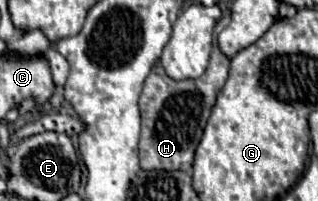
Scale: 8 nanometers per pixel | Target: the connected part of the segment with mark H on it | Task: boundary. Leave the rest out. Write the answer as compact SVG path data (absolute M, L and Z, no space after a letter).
M222 17L214 27L214 45L212 59L206 73L198 79L174 81L170 79L162 65L154 65L146 77L142 95L140 95L140 115L142 115L142 135L140 135L140 165L146 171L188 171L194 161L194 151L200 143L202 131L214 107L218 91L228 79L230 59L222 55L218 47L218 33L230 23L230 17Z

